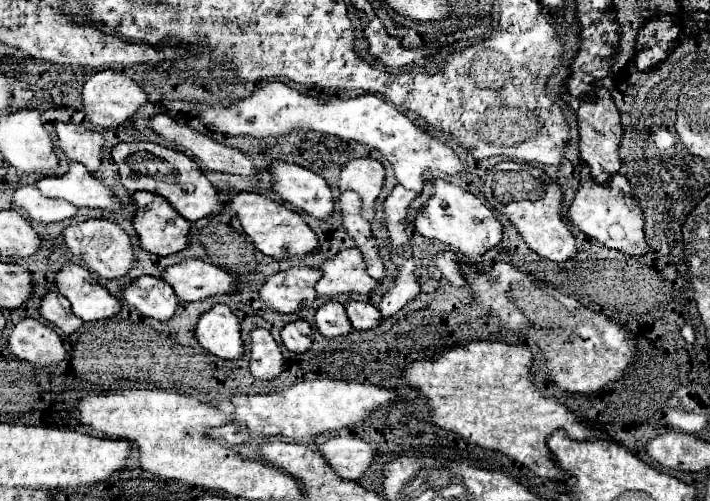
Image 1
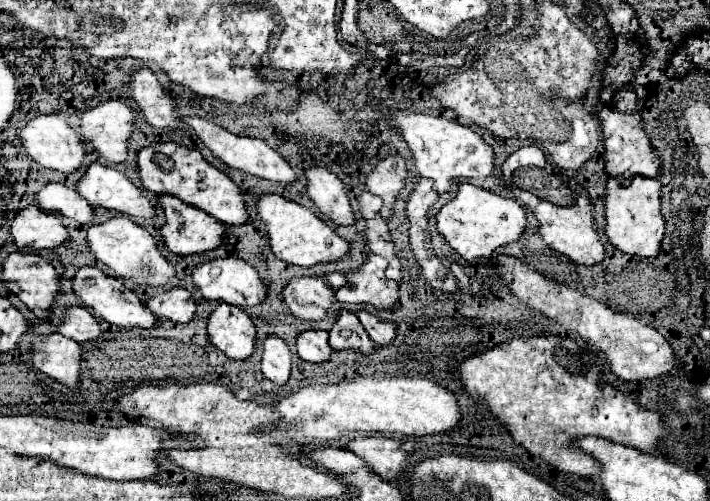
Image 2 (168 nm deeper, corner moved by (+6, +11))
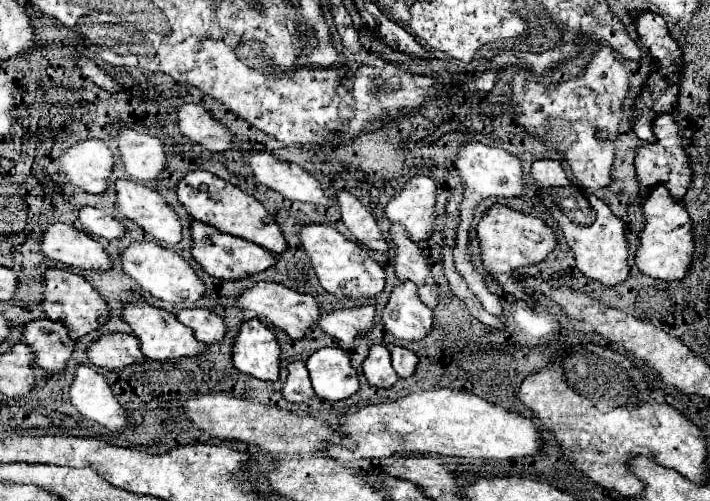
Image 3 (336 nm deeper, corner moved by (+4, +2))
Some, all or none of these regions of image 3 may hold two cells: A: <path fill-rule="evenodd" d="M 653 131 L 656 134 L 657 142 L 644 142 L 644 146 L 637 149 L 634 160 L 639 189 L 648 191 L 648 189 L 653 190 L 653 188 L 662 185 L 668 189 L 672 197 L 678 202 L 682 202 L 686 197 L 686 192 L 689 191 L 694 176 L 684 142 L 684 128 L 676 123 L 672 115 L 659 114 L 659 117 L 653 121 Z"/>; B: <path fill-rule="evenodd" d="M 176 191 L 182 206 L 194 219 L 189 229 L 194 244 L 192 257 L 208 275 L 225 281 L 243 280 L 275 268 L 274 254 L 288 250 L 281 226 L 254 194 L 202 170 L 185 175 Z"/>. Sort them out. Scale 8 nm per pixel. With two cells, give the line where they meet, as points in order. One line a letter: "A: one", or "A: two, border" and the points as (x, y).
A: one
B: two, border (194, 220), (208, 222), (222, 232), (251, 240), (273, 254)

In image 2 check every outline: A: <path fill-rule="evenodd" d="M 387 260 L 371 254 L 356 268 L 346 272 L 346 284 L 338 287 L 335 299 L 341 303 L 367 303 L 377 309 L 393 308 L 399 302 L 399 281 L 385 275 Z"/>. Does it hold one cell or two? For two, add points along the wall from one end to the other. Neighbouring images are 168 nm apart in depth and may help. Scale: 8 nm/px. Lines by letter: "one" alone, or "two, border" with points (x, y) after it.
A: one

